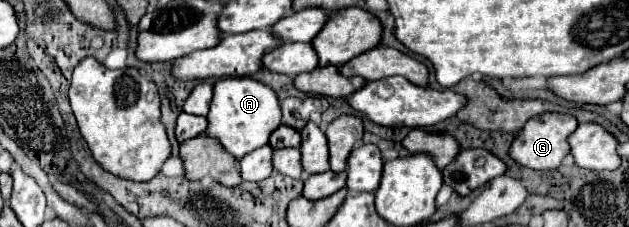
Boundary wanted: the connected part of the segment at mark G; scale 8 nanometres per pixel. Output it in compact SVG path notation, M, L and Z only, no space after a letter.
M543 113L527 121L527 125L521 129L521 133L515 135L509 155L513 161L517 161L523 167L535 169L535 171L549 171L557 169L565 155L569 155L569 143L567 137L577 129L577 119L571 115L559 115L559 113Z

